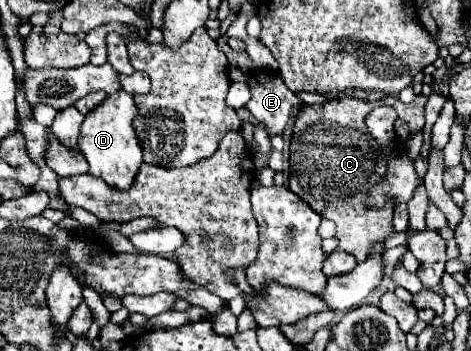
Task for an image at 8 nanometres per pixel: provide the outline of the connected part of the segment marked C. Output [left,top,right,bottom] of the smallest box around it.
[289,96,425,262]

